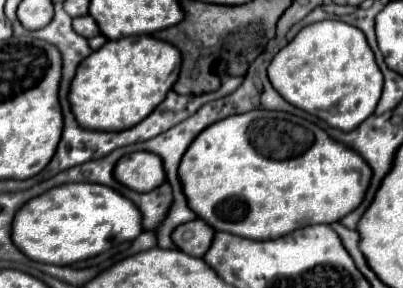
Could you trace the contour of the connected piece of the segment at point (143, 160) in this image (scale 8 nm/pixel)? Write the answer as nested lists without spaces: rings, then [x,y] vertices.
[[[153,152],[123,156],[115,166],[115,178],[135,192],[151,192],[167,180],[163,160]]]

